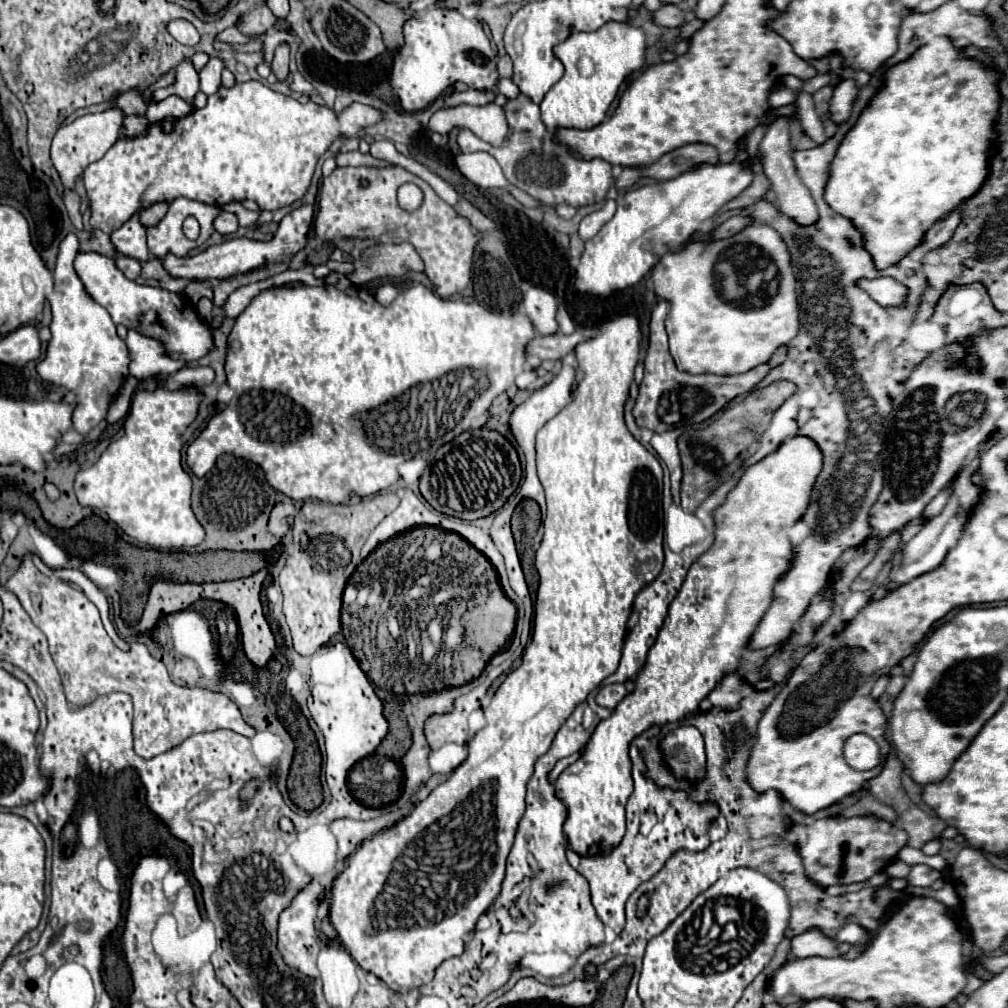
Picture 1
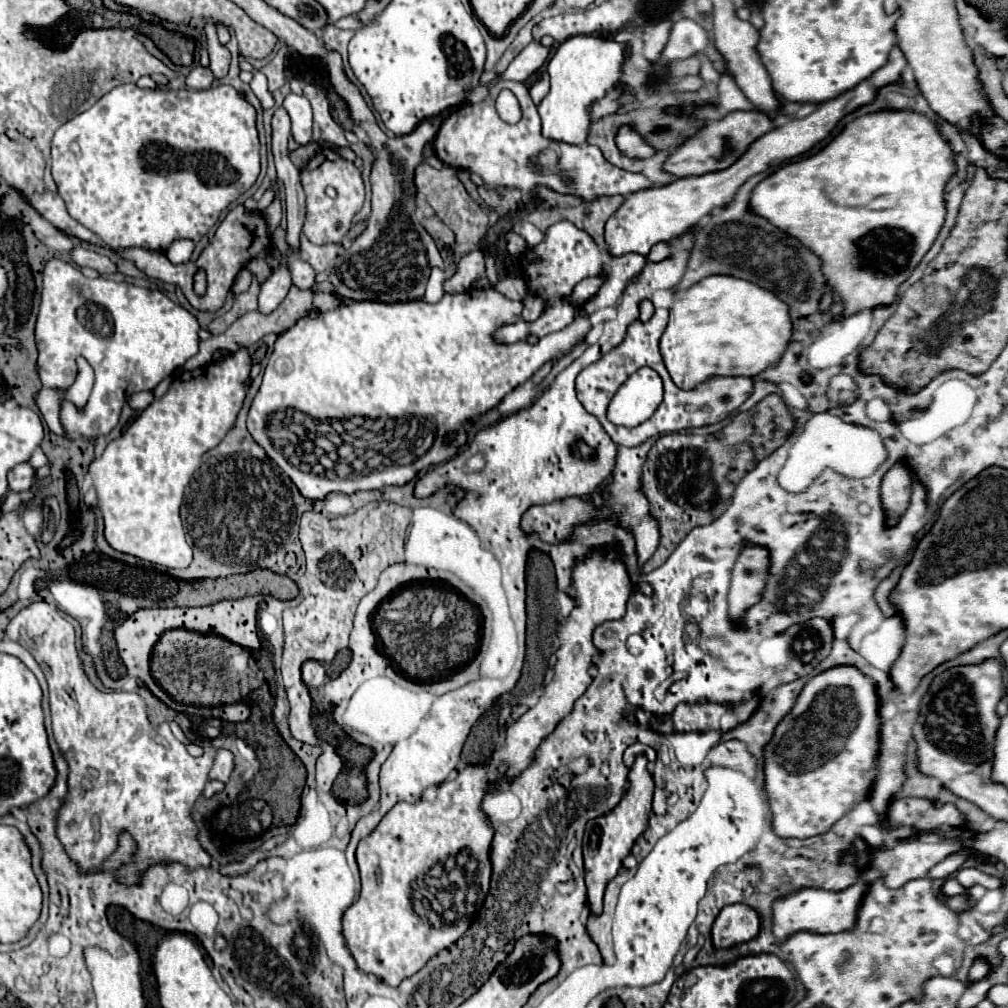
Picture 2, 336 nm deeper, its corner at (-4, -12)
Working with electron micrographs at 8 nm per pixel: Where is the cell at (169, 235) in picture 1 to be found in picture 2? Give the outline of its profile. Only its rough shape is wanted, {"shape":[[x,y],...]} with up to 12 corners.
{"shape":[[175,239],[165,251],[171,263],[187,263],[195,243]]}

